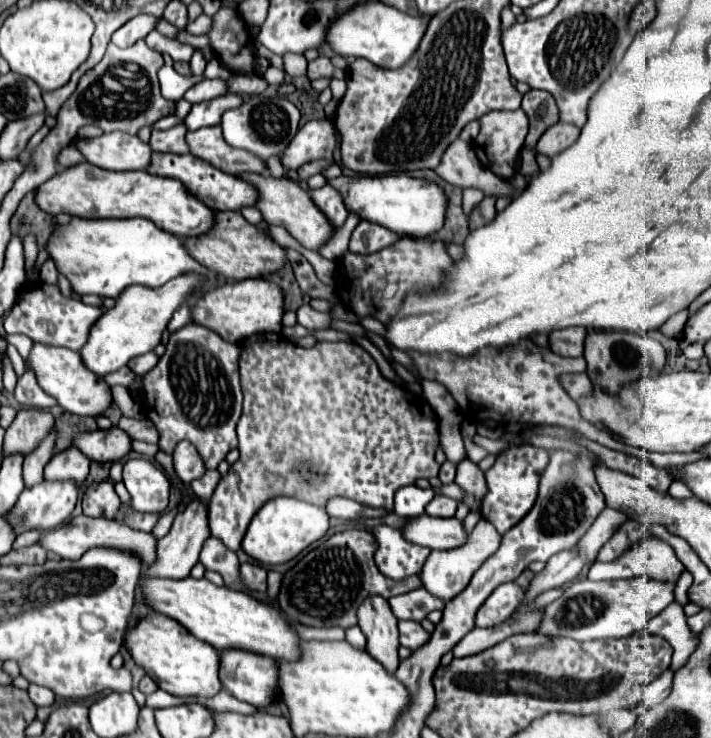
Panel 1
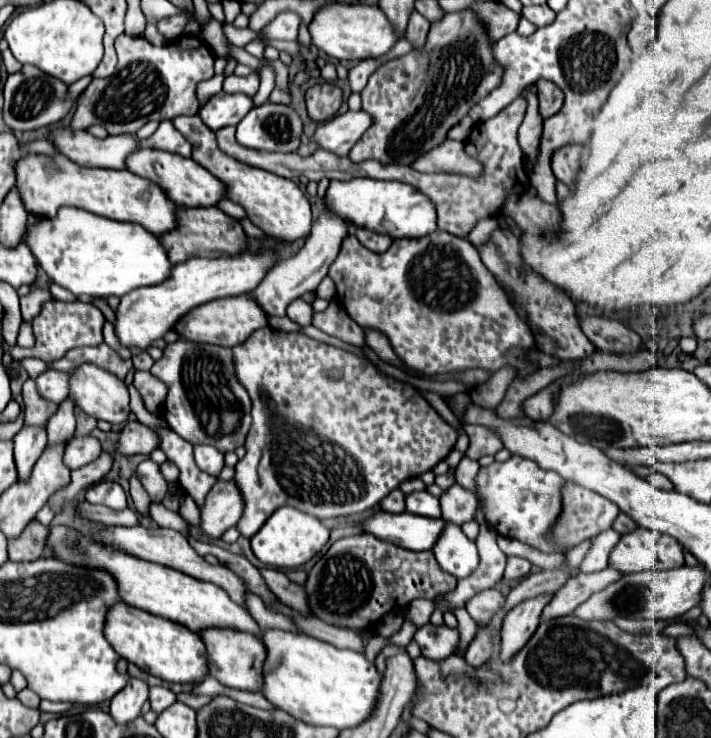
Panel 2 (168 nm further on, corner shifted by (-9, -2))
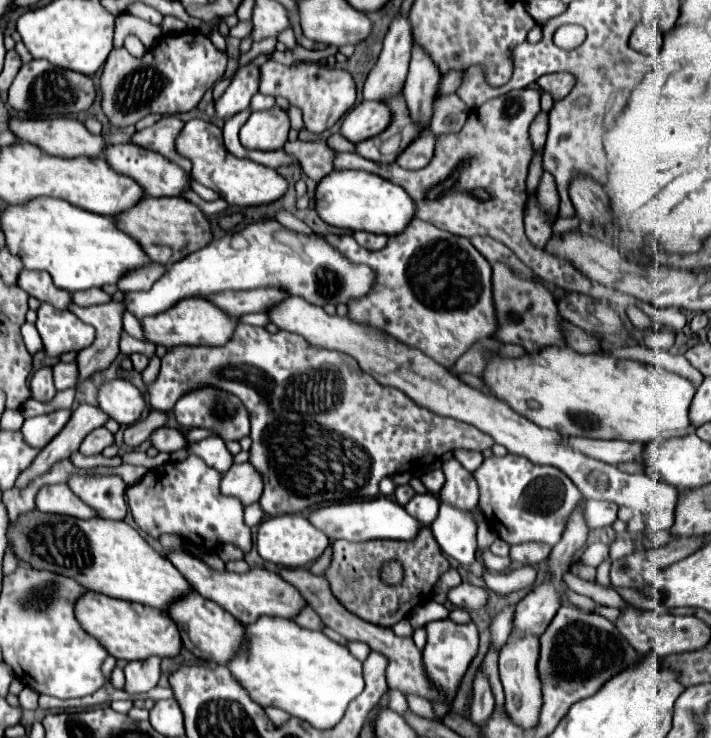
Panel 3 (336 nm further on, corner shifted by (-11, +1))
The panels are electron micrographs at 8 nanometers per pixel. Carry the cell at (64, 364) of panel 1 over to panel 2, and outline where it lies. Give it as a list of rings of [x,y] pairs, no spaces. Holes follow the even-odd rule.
[[[82,363],[80,367],[76,367],[74,371],[70,371],[70,399],[74,401],[76,407],[80,407],[86,415],[96,417],[96,419],[104,419],[108,423],[124,423],[130,415],[130,407],[128,407],[128,389],[122,381],[116,379],[116,375],[110,375],[110,371],[100,369],[98,365],[92,363]]]

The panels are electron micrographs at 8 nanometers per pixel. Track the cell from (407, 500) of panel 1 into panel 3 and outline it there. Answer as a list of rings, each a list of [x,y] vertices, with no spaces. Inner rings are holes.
[[[416,494],[416,496],[404,506],[404,510],[406,510],[412,518],[416,518],[418,522],[430,526],[432,520],[438,516],[438,506],[440,506],[440,502],[438,502],[432,494]]]

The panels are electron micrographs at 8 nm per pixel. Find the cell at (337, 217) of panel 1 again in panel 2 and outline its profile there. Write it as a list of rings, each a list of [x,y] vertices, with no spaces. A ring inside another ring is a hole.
[[[324,207],[324,211],[320,213],[320,217],[316,219],[314,227],[312,227],[312,233],[306,239],[304,247],[294,257],[274,265],[268,271],[268,275],[262,279],[262,283],[254,289],[254,297],[258,299],[258,303],[262,303],[262,307],[266,307],[266,313],[282,317],[282,315],[286,315],[286,307],[290,301],[302,297],[308,291],[314,291],[320,285],[320,281],[326,277],[328,267],[338,257],[346,235],[348,235],[348,223],[340,215],[336,215],[334,211]]]

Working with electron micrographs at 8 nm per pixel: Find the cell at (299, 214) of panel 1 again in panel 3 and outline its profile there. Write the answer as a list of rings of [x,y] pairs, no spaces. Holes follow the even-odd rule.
[[[200,118],[186,122],[176,138],[176,150],[180,152],[180,156],[192,162],[194,180],[218,192],[220,198],[226,200],[230,206],[234,204],[238,204],[238,208],[260,206],[278,200],[286,192],[288,184],[274,168],[264,168],[262,164],[256,164],[252,160],[240,160],[240,158],[236,160],[222,144],[222,130],[212,122]]]

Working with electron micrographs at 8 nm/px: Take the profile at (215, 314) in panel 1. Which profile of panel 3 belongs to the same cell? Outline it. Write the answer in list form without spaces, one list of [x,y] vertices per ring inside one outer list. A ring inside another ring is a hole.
[[[186,298],[156,316],[144,316],[140,320],[140,324],[144,330],[146,342],[152,342],[156,346],[174,348],[174,346],[184,346],[184,344],[188,344],[188,346],[198,346],[198,344],[222,346],[232,336],[238,320],[216,310],[216,306],[204,298]]]

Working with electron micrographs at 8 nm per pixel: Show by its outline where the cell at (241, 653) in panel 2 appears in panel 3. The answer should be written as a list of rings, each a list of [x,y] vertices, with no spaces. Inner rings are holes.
[[[188,592],[180,600],[172,602],[168,606],[168,616],[176,622],[180,630],[180,640],[186,650],[190,650],[196,658],[204,662],[216,662],[226,664],[232,658],[232,652],[242,642],[242,624],[236,622],[224,608],[220,608],[216,602],[202,598],[198,592]]]

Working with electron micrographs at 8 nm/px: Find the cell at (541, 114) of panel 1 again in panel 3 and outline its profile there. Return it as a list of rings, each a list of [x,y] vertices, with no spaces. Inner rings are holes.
[[[546,74],[538,80],[540,90],[548,92],[554,100],[562,100],[576,84],[576,76],[572,74]]]

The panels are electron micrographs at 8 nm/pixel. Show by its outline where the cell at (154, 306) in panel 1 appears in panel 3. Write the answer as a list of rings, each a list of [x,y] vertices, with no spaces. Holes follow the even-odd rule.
[[[266,220],[248,224],[236,234],[226,234],[218,240],[212,240],[206,248],[200,248],[200,252],[192,252],[192,256],[180,260],[180,264],[172,264],[150,290],[128,292],[126,308],[136,318],[142,318],[164,312],[182,298],[252,288],[280,288],[290,292],[290,296],[300,296],[314,306],[338,306],[360,300],[360,296],[366,296],[372,290],[374,282],[376,272],[372,268],[346,260],[346,256],[336,252],[336,248],[328,244],[322,234],[302,234],[284,228],[276,220]],[[234,236],[242,236],[246,246],[234,248]]]

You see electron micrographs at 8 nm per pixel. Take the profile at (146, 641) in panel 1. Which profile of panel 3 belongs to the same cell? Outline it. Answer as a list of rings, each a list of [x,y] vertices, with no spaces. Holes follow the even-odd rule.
[[[84,592],[76,600],[76,620],[116,660],[132,662],[132,660],[146,660],[148,656],[166,658],[166,656],[176,656],[182,648],[180,634],[172,618],[168,618],[164,610],[150,608],[144,604],[112,600],[110,596],[98,592]]]

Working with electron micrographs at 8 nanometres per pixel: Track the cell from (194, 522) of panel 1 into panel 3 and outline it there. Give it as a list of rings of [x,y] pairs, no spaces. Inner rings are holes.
[[[234,464],[224,476],[222,476],[222,490],[228,496],[240,498],[244,504],[252,504],[262,496],[262,476],[260,472],[250,464]]]

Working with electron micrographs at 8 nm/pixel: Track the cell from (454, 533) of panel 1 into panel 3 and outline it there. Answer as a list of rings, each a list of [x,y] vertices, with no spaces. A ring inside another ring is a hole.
[[[378,496],[374,500],[364,500],[364,502],[324,506],[324,508],[310,512],[308,520],[312,526],[322,530],[330,542],[336,542],[336,540],[364,542],[364,540],[372,540],[372,538],[376,538],[376,540],[412,540],[416,536],[416,532],[422,528],[422,524],[418,520],[414,520],[412,516],[408,516],[408,512],[404,512],[404,508],[398,502],[394,502],[386,496]]]

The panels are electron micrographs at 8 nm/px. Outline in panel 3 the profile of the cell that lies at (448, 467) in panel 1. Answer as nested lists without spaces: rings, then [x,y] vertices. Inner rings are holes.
[[[440,468],[438,470],[430,470],[420,480],[422,480],[422,484],[426,486],[426,490],[430,494],[438,494],[442,490],[442,486],[444,486],[444,472]]]

